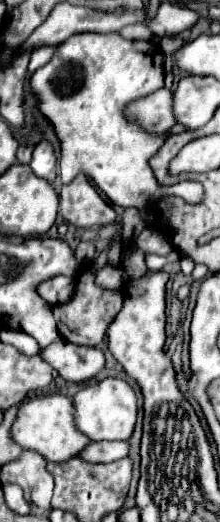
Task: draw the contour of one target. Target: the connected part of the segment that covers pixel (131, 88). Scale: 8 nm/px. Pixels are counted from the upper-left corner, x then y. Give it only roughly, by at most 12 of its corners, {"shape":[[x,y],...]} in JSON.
{"shape":[[77,34],[31,76],[61,140],[59,176],[89,174],[123,208],[195,204],[161,186],[167,136],[125,108],[163,88],[163,54]]}

